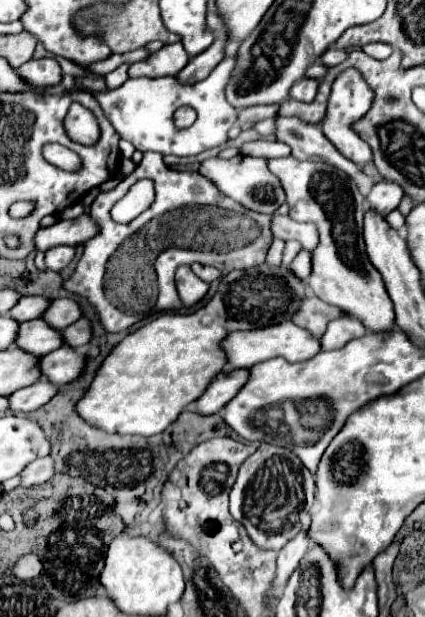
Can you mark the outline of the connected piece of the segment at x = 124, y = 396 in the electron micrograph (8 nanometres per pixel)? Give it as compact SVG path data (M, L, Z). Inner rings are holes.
M267 262L245 268L233 270L221 276L219 288L215 296L197 312L193 314L173 314L165 312L159 318L151 320L149 324L141 326L133 334L125 336L105 358L101 364L91 388L85 392L83 400L77 404L77 412L81 418L105 432L117 434L139 434L139 436L153 436L163 432L169 424L177 420L185 406L195 402L207 386L215 380L215 376L225 368L227 356L221 348L221 342L235 330L257 330L273 324L281 324L297 314L301 302L307 298L307 282L297 278L289 266L271 266Z

